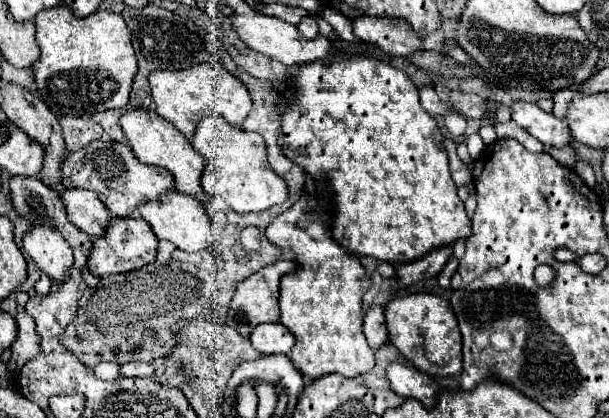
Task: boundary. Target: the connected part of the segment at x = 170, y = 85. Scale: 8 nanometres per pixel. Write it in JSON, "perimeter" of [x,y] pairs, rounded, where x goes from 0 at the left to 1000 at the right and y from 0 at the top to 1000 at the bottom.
{"perimeter":[[[355,148],[322,153],[315,163],[292,167],[292,172],[259,167],[259,172],[250,172],[243,191],[246,191],[256,268],[269,287],[276,287],[292,316],[299,316],[309,335],[322,316],[319,297],[332,287],[338,273],[355,268],[355,273],[365,273],[378,297],[397,301],[401,282],[414,258],[414,234],[407,211],[388,182],[381,182],[368,158]]]}

